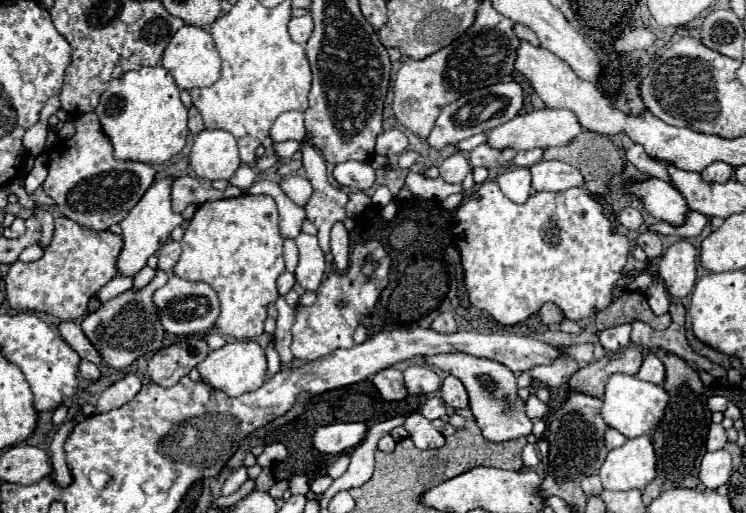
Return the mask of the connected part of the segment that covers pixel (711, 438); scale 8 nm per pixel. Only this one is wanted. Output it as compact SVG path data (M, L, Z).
M710 425L710 433L708 433L708 441L706 441L706 449L708 451L718 451L726 445L726 429L722 425Z

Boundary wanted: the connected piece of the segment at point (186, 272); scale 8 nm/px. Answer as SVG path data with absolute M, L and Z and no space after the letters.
M240 195L234 199L206 201L194 213L190 227L186 229L180 241L182 257L178 265L174 267L174 275L188 279L188 281L204 281L212 285L222 303L222 311L216 321L216 327L234 339L252 339L264 333L264 321L268 317L266 307L274 303L278 297L276 279L284 271L282 241L284 239L278 231L278 211L276 211L276 203L272 197Z

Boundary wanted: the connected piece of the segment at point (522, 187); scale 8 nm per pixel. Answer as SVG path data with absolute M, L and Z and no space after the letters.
M514 167L506 173L502 173L498 177L498 185L502 189L502 193L514 201L514 203L524 203L530 193L532 193L532 185L530 185L530 169L524 167Z

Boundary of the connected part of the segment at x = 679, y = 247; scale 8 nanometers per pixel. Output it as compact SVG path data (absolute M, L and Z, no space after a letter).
M688 241L674 243L658 259L658 271L672 297L686 297L696 283L696 249Z

